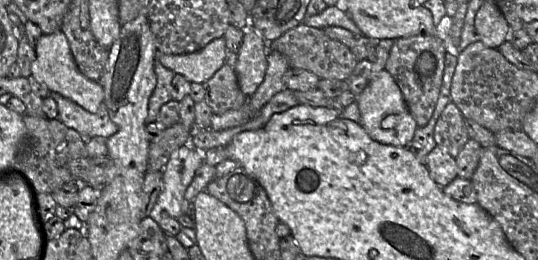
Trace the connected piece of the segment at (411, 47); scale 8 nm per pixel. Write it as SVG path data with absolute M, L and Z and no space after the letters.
M427 34L398 38L390 49L385 70L398 85L417 127L427 125L433 114L442 84L445 54L443 41Z

